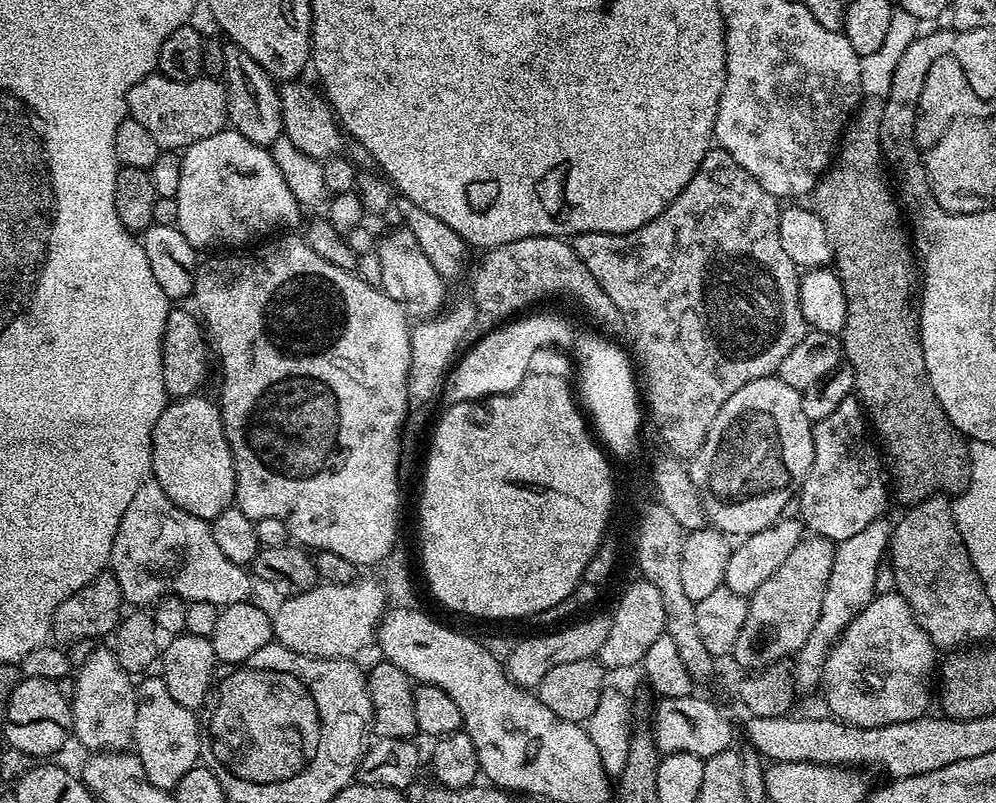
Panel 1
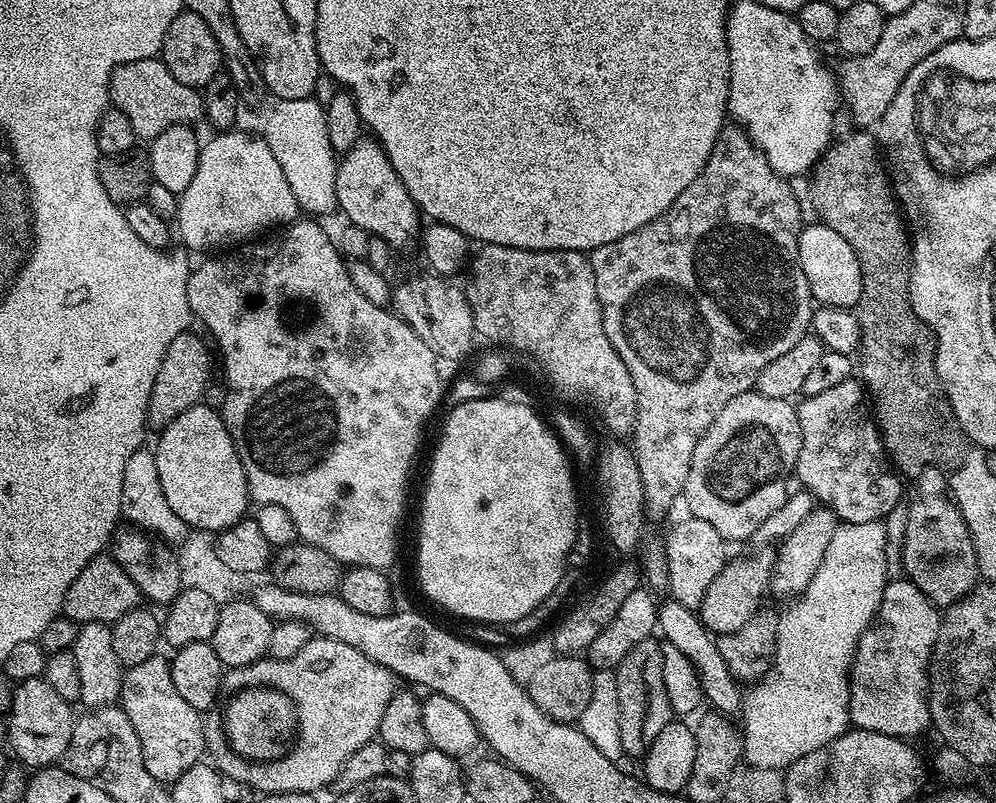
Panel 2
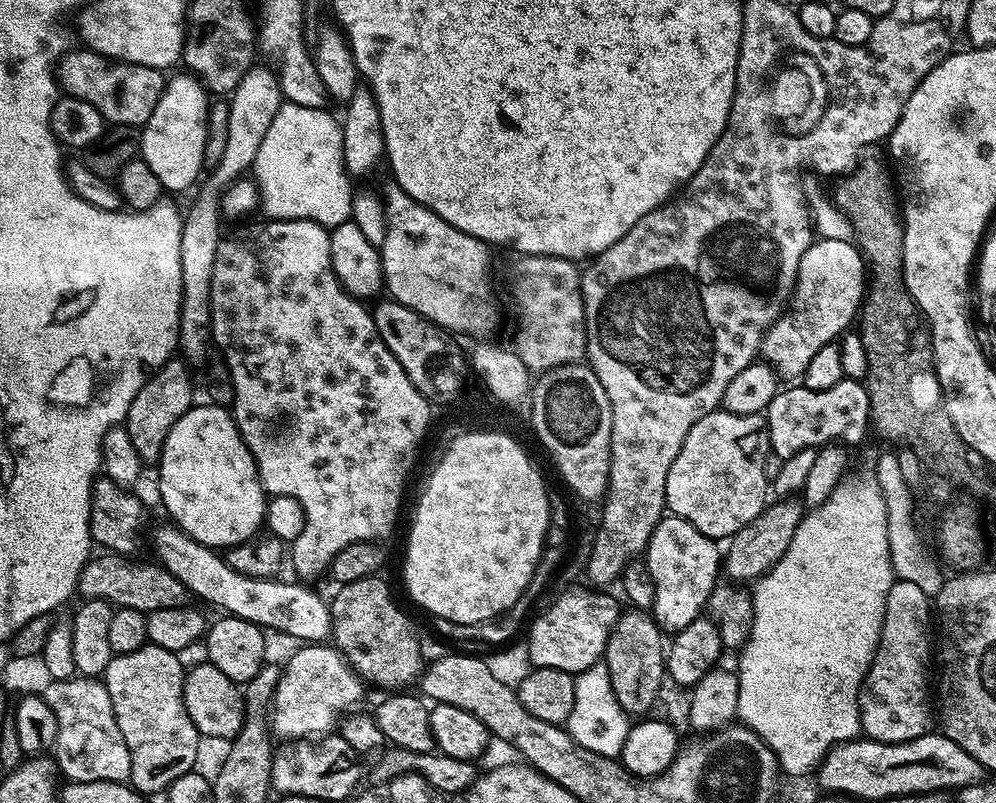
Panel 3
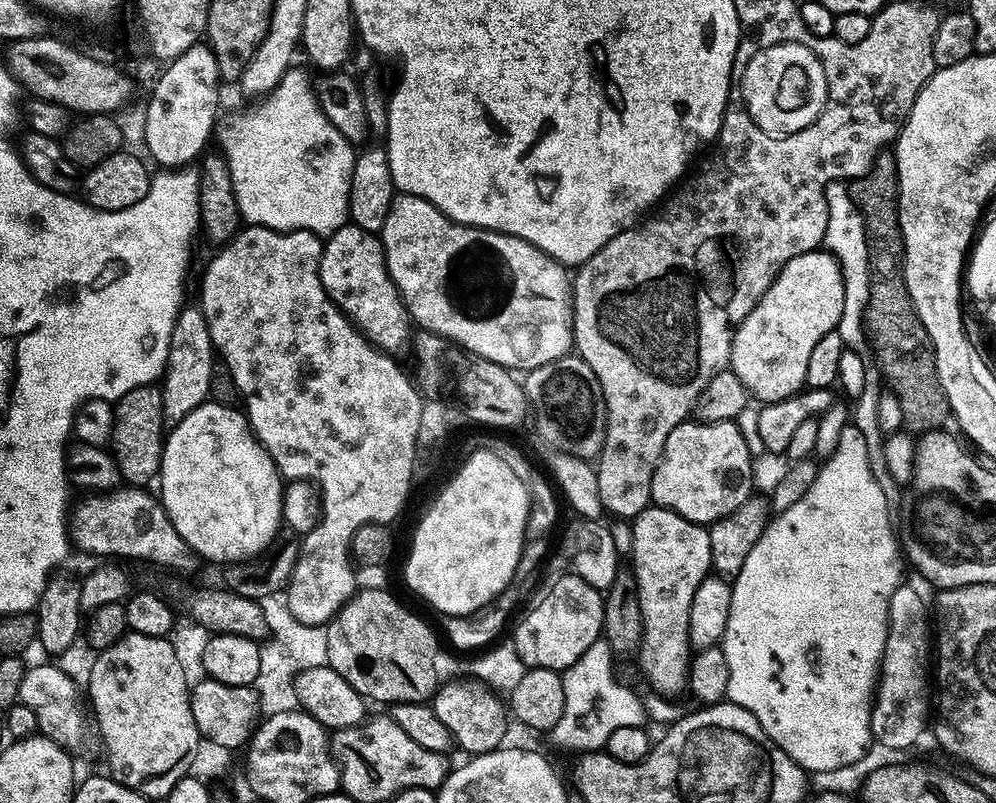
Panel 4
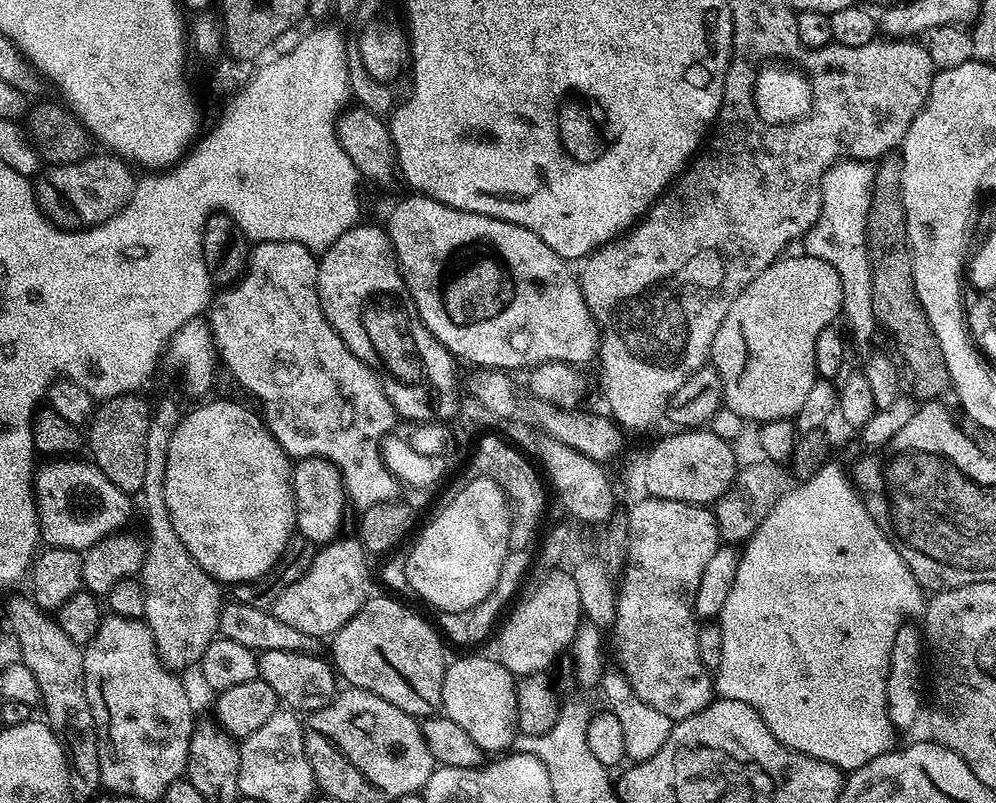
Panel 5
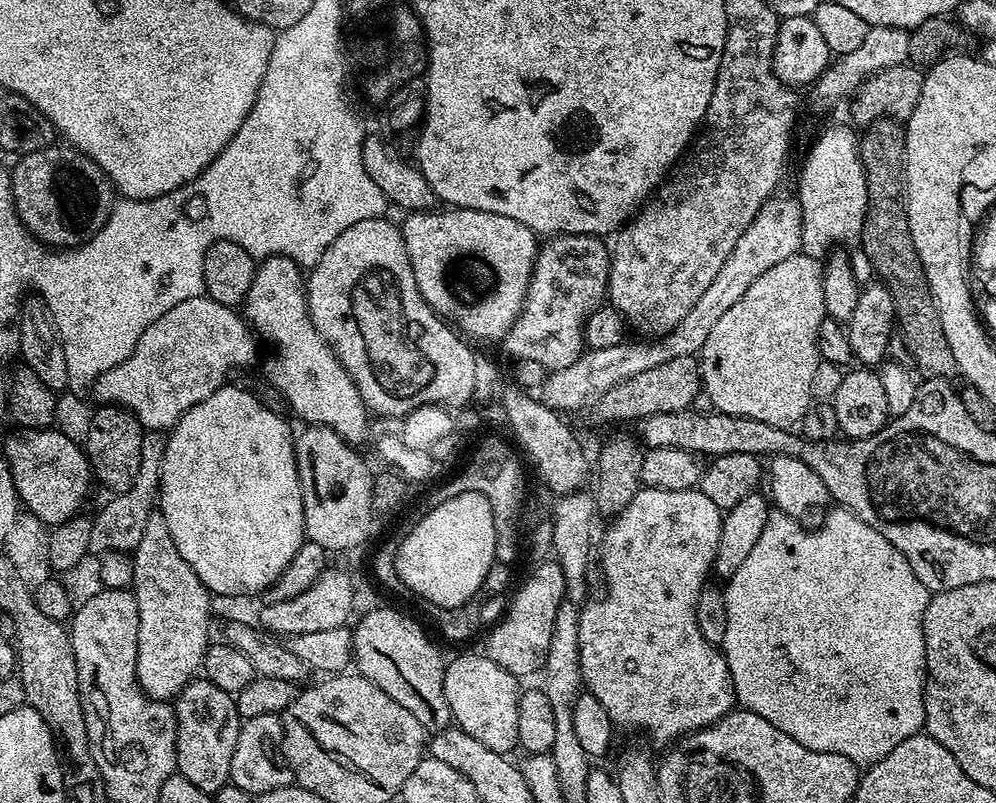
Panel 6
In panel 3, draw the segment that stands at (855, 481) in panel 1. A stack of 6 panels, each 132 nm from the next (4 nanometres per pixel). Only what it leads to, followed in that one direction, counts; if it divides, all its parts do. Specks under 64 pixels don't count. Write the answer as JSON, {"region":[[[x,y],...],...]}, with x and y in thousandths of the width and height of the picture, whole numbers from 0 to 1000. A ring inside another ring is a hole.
{"region":[[[851,469],[832,486],[813,486],[805,478],[799,483],[788,482],[777,493],[767,512],[767,519],[772,559],[783,573],[791,572],[803,560],[820,559],[837,549],[861,553],[873,533],[871,484],[864,474]]]}

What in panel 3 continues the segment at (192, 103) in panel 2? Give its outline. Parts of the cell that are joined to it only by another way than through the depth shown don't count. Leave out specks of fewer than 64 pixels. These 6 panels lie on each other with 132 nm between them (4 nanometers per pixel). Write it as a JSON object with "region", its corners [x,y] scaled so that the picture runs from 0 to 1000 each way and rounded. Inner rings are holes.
{"region":[[[69,62],[58,81],[58,100],[67,118],[90,127],[112,157],[145,157],[166,112],[167,95],[160,85],[112,75],[97,65]]]}

